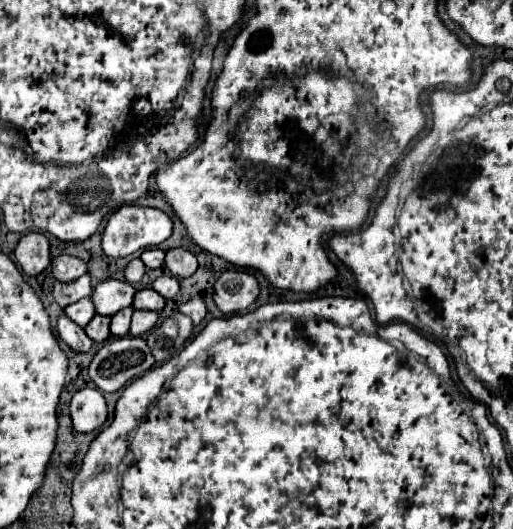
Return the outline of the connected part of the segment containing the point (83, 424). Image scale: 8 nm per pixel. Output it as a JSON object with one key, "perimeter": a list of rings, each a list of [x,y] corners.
{"perimeter":[[[81,389],[71,399],[71,419],[73,427],[81,433],[91,433],[105,425],[107,403],[99,389]]]}

